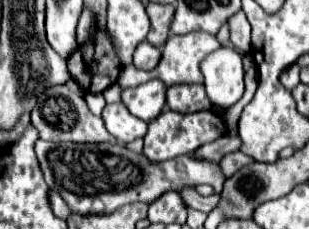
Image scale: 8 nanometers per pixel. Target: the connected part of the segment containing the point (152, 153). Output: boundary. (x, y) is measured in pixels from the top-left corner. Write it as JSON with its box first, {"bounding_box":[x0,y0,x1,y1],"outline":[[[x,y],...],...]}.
{"bounding_box":[143,109,227,161],"outline":[[[165,109],[157,119],[153,119],[149,123],[149,131],[145,135],[145,147],[143,153],[145,157],[149,157],[151,161],[167,161],[179,155],[191,155],[195,153],[201,145],[211,143],[215,139],[219,139],[221,135],[227,133],[225,121],[221,115],[211,113],[211,111],[199,111],[199,113],[175,113],[171,109]]]}

